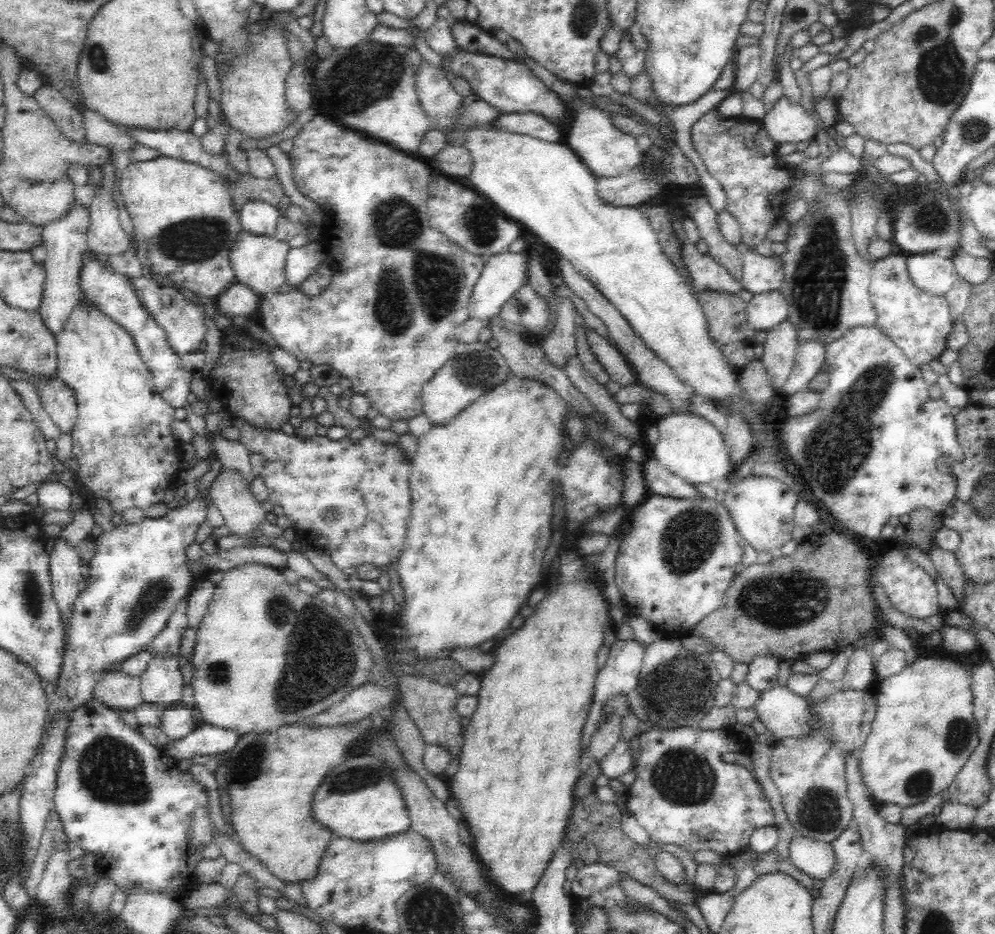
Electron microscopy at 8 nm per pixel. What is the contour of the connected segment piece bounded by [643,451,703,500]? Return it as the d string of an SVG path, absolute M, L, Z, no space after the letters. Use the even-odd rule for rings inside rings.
M648 451L644 460L644 481L648 487L649 494L661 494L674 498L691 498L698 500L703 498L696 486L686 482L682 478L670 473L660 462Z

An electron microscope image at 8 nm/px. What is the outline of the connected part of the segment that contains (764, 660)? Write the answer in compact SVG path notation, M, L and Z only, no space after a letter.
M772 654L755 656L748 663L748 685L760 694L774 688L774 685L778 685L778 665L782 659L780 656Z

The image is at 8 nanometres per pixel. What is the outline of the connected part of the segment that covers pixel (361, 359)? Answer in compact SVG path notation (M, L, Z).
M316 114L312 120L303 124L301 130L293 138L293 148L289 152L290 163L292 163L292 178L298 187L301 195L310 198L321 206L324 212L332 215L334 222L334 239L326 245L329 251L330 262L333 267L333 277L331 283L318 296L308 297L302 293L299 286L294 287L288 292L266 295L259 300L260 314L262 314L261 330L268 330L276 340L276 346L294 354L300 361L308 361L313 365L328 365L334 367L342 377L351 380L351 389L355 393L363 395L370 402L370 407L378 410L390 421L404 420L408 422L410 418L423 414L422 389L447 360L450 360L455 353L458 339L455 337L455 330L459 324L468 320L468 303L470 295L482 270L484 270L485 258L480 255L472 254L460 248L447 236L432 228L429 223L427 211L427 201L429 198L429 184L435 171L426 160L407 154L404 151L394 149L390 145L367 138L362 133L345 128L343 125L329 119L325 114Z

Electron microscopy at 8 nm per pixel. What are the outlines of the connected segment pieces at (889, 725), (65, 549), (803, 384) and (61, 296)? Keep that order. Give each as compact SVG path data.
M930 654L919 656L910 665L903 665L899 674L880 682L880 686L875 689L878 698L876 720L872 722L872 732L864 748L857 753L862 782L876 804L897 804L903 809L924 802L953 783L979 743L973 715L971 680L972 674L968 674L966 667L960 663L943 655Z
M60 535L56 537L54 549L50 552L49 571L51 572L51 588L53 591L60 619L64 630L67 620L72 614L74 601L80 592L80 582L83 576L80 567L83 565L77 548L64 541Z
M802 342L796 349L794 366L786 384L782 386L780 396L794 395L796 392L808 391L810 380L824 369L825 345L819 342Z
M74 200L74 204L65 212L65 215L61 216L61 219L50 221L43 226L41 231L47 254L42 264L45 270L45 279L38 309L42 323L46 325L46 329L50 329L50 333L54 333L54 338L67 323L71 310L80 302L80 272L82 272L82 264L87 250L89 224L89 208Z

